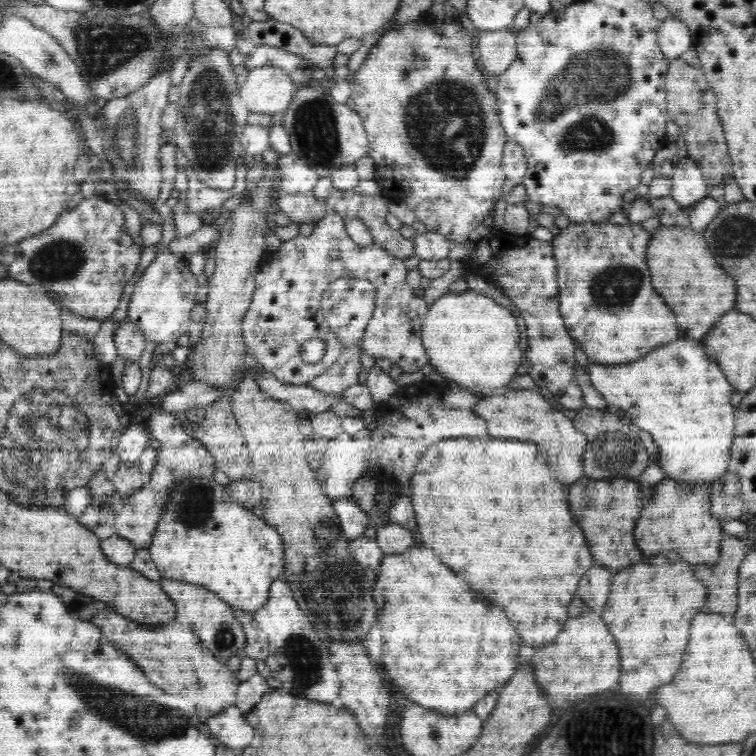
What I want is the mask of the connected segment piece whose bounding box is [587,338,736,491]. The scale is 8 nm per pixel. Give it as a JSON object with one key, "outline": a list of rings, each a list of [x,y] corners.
{"outline":[[[676,340],[658,350],[626,364],[626,366],[591,363],[587,370],[592,386],[604,396],[607,406],[626,414],[641,430],[649,432],[659,448],[658,465],[666,478],[688,485],[688,491],[698,485],[710,484],[729,471],[729,460],[735,439],[736,407],[730,403],[733,386],[724,378],[720,366],[708,360],[704,346],[696,340]]]}

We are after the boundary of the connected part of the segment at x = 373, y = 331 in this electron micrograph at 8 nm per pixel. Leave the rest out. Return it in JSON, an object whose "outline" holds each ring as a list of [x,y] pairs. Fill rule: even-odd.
{"outline":[[[331,211],[313,225],[311,236],[283,241],[272,260],[255,276],[254,294],[242,320],[247,353],[280,382],[308,385],[336,362],[343,349],[343,343],[330,329],[320,309],[324,291],[336,279],[366,279],[376,286],[376,308],[358,344],[360,349],[375,358],[388,358],[408,374],[420,372],[422,366],[430,363],[421,339],[423,318],[429,305],[424,297],[414,295],[414,289],[406,282],[405,260],[388,254],[374,243],[364,248],[358,246],[348,237],[345,220]],[[332,250],[336,256],[332,256]],[[312,338],[323,340],[327,347],[320,362],[308,364],[302,359],[300,348]]]}

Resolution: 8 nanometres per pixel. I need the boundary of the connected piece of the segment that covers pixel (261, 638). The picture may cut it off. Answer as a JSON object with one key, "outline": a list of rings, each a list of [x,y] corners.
{"outline":[[[235,609],[236,618],[241,622],[246,637],[246,648],[244,656],[254,660],[266,660],[270,655],[269,640],[267,634],[262,632],[260,625],[254,618],[254,612]]]}

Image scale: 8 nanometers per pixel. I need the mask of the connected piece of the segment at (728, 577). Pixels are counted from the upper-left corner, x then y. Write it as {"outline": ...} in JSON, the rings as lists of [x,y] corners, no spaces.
{"outline":[[[723,535],[720,558],[714,566],[695,565],[696,578],[706,585],[705,606],[714,614],[734,614],[738,610],[738,570],[746,556],[746,542]]]}

